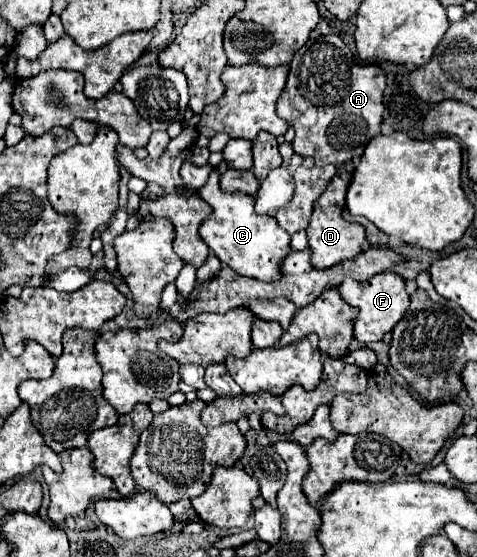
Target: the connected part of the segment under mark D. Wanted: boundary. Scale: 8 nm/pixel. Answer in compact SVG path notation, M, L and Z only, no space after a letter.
M353 162L341 164L337 168L333 180L329 182L327 190L315 202L315 210L313 210L309 228L307 228L307 238L309 238L309 248L311 248L311 264L315 268L329 268L329 266L335 266L337 262L355 258L363 250L363 246L365 246L365 228L361 224L347 222L343 218L345 194L347 194L353 170L355 170Z

